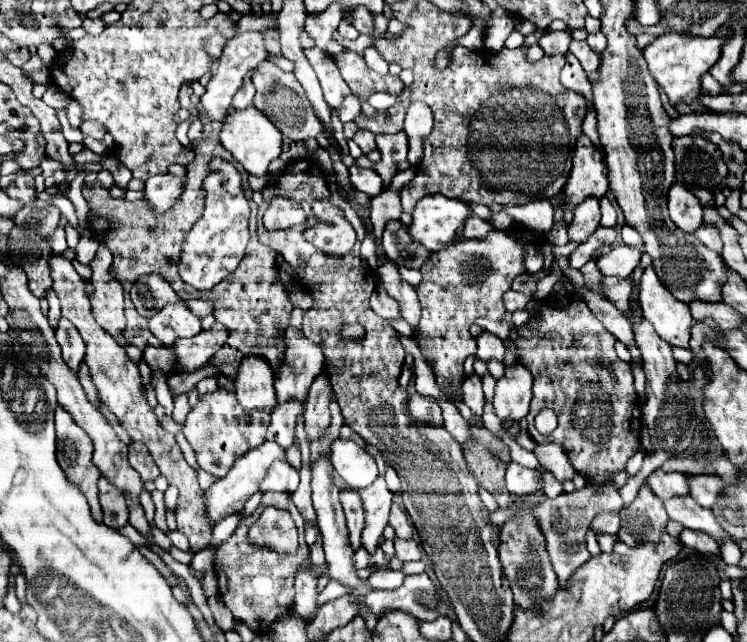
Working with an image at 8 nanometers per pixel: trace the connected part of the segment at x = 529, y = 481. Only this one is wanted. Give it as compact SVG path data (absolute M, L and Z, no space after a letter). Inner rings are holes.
M511 463L507 467L507 475L505 475L505 483L509 493L513 495L527 495L527 493L535 493L537 491L537 481L539 481L539 471L521 467L517 463Z

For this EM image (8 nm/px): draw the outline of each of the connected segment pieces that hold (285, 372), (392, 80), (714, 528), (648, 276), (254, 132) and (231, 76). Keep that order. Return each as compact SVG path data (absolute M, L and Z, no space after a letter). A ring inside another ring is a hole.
M287 329L287 341L289 347L285 361L275 373L275 393L279 405L281 401L289 401L289 397L305 401L311 383L321 375L325 365L323 351L307 341L299 329Z
M343 51L339 55L335 55L335 63L343 75L343 79L347 81L347 85L351 87L351 91L361 99L367 101L369 95L377 93L377 91L385 91L391 95L399 95L403 89L401 79L389 75L379 75L373 69L367 67L365 59L353 51Z
M671 497L665 501L665 509L669 519L681 523L687 529L699 529L709 533L717 543L721 543L721 539L727 539L729 535L719 527L713 511L703 509L701 505L697 505L697 501L693 497Z
M647 267L641 279L643 317L655 327L655 333L671 347L689 349L693 317L689 307L677 301L657 279L653 267Z
M247 107L247 109L233 109L225 121L223 127L219 131L219 141L221 145L247 169L247 173L255 175L255 177L267 177L267 167L269 163L249 163L249 159L277 159L281 155L281 147L277 147L277 143L273 143L269 139L269 135L273 135L273 131L277 131L277 127L255 107Z
M251 31L251 33L239 33L237 37L233 37L227 43L227 47L223 49L223 55L221 55L219 67L217 67L217 73L211 77L211 81L207 85L207 91L201 97L201 109L199 109L201 117L207 117L211 121L223 121L223 117L229 113L233 95L237 93L237 89L243 83L243 77L247 75L247 71L251 71L261 61L265 61L265 57L267 57L267 49L265 49L263 35L261 33Z

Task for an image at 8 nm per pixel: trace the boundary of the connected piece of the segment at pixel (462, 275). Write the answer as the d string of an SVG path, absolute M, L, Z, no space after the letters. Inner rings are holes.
M493 229L485 241L469 241L461 237L457 245L449 245L449 249L441 249L441 253L431 253L429 261L421 265L423 281L417 289L419 303L423 307L423 315L419 321L421 337L419 347L433 367L437 385L451 399L451 393L461 393L463 383L463 361L477 350L477 341L469 333L471 323L477 317L487 317L493 321L501 321L505 315L503 293L511 289L515 277L527 273L525 269L525 247L529 243L537 243L539 233L529 229L519 231L499 231Z

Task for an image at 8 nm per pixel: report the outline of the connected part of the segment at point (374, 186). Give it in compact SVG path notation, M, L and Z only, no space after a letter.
M353 165L353 167L349 167L349 173L351 173L351 183L355 185L355 189L359 189L371 197L381 193L383 181L375 169L361 169L361 167Z

